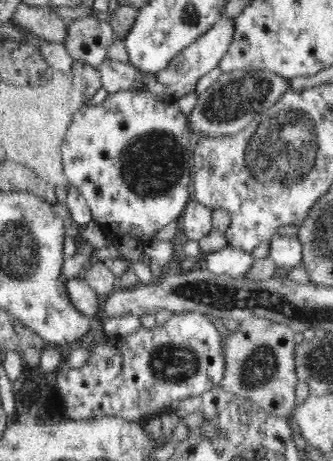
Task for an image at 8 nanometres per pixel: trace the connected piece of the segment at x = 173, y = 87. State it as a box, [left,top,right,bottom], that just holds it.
[96,19,234,102]

